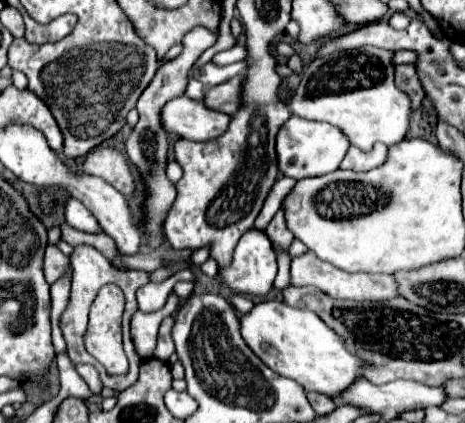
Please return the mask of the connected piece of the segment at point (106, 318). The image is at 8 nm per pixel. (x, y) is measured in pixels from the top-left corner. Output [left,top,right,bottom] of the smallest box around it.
[84,285,129,375]

